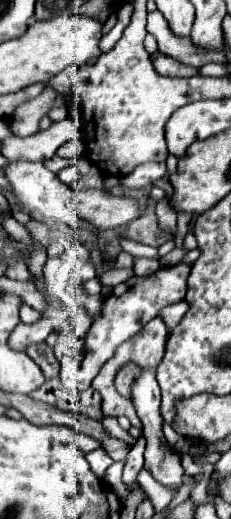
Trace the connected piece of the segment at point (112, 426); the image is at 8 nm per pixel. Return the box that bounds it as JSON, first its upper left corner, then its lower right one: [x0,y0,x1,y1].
[102,417,136,445]

